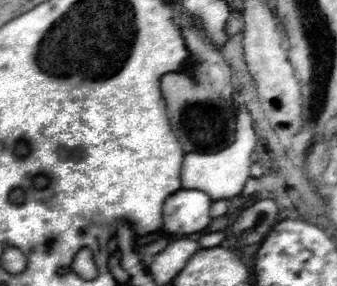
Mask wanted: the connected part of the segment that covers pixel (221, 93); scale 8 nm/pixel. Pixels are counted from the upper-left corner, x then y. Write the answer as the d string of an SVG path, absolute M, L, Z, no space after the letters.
M192 28L182 30L186 46L192 54L190 72L174 72L162 76L162 94L166 98L166 110L170 118L172 132L182 144L184 152L218 152L234 140L234 118L232 118L232 100L228 90L216 90L212 82L210 66L222 64L224 58L220 50L204 42Z

